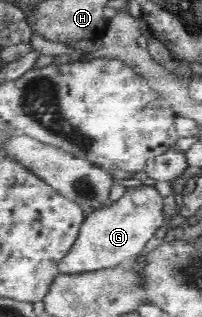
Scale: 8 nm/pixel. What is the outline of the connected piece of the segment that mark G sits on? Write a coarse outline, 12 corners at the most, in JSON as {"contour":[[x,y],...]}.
{"contour":[[155,186],[87,212],[61,274],[137,257],[164,223]]}

